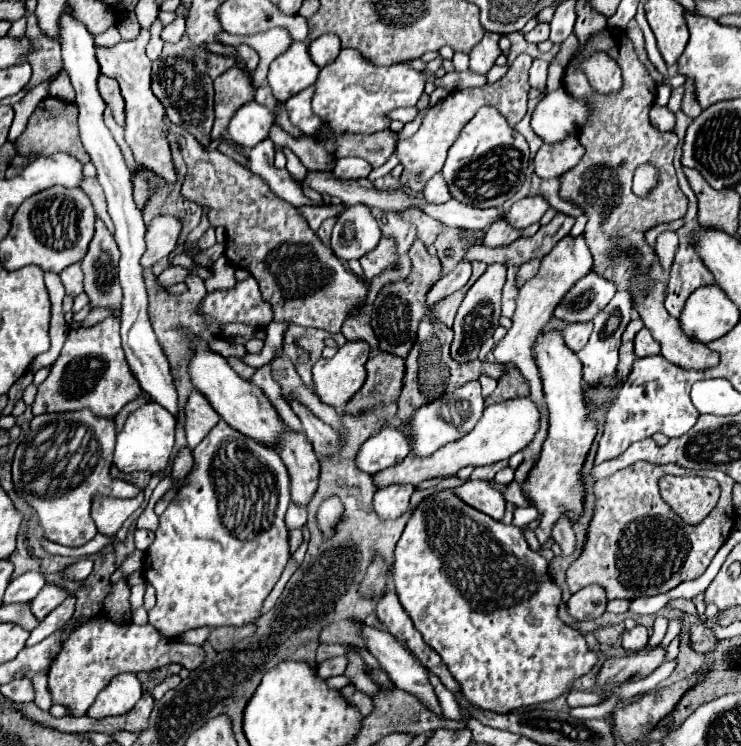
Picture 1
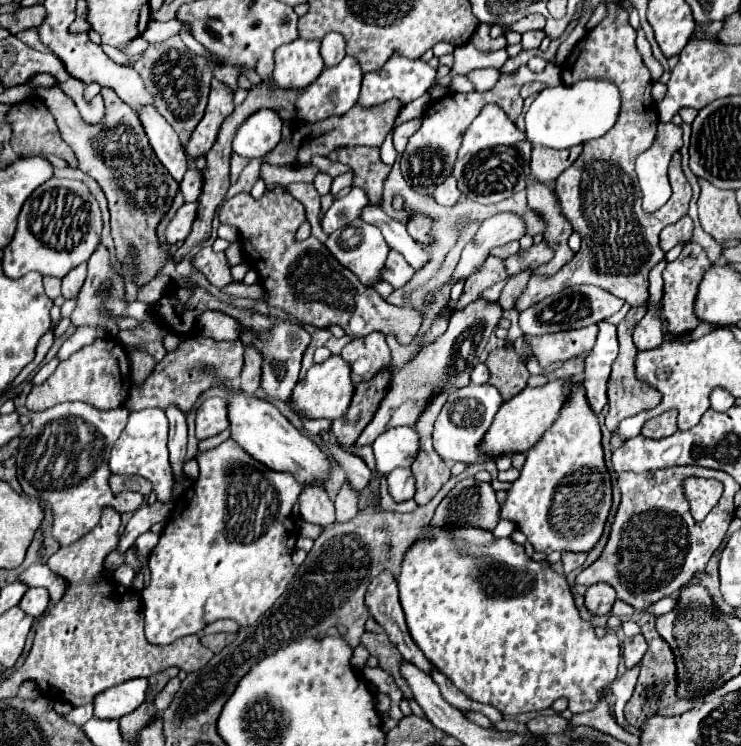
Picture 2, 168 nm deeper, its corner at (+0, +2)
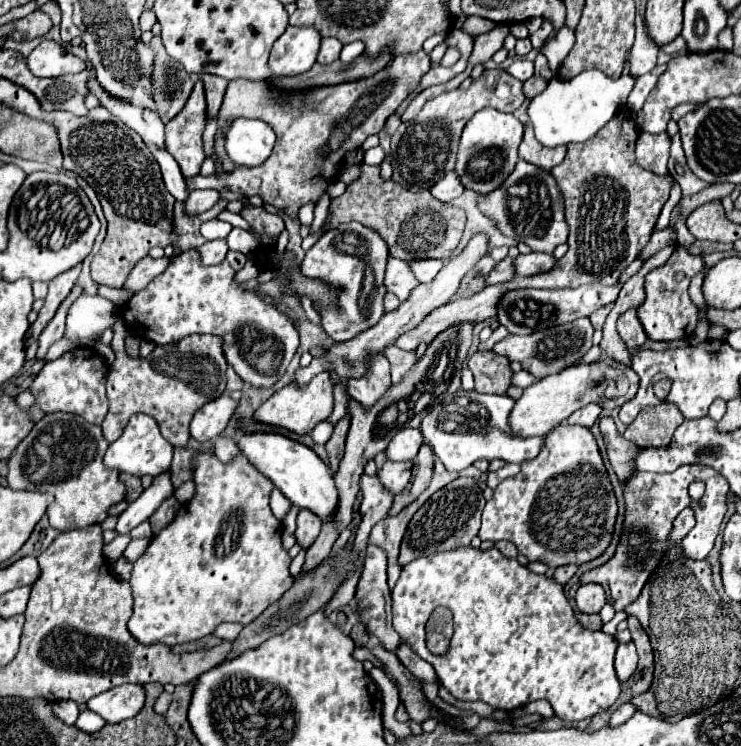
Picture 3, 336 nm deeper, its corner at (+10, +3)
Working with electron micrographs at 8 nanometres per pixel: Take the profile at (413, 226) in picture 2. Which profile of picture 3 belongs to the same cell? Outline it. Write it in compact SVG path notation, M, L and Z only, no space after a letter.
M360 167L360 179L354 181L342 197L332 199L326 219L326 231L336 229L340 223L358 221L368 229L374 229L388 243L388 251L396 259L448 259L462 239L462 231L466 225L464 211L456 205L446 205L434 199L430 191L414 193L392 179L382 179L380 167Z

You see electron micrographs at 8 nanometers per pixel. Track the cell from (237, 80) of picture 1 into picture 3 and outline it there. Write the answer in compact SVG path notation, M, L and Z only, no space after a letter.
M196 81L184 109L166 123L166 149L178 161L184 179L196 177L204 161L202 133L206 127L206 99L202 81Z

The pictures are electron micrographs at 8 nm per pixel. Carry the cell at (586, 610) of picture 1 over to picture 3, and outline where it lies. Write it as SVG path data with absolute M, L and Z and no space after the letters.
M598 583L580 585L574 599L576 599L578 611L582 611L582 613L598 613L604 607L604 603L606 603L604 589Z

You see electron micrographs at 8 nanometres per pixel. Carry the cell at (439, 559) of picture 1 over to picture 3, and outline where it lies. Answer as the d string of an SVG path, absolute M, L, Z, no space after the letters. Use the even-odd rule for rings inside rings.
M462 547L420 557L402 567L400 579L392 589L392 613L394 629L400 639L412 645L414 653L434 667L440 685L444 685L456 699L484 701L490 707L504 711L514 711L526 703L546 699L556 717L574 723L606 711L620 695L622 687L614 671L616 639L604 631L584 629L576 621L562 585L546 575L528 571L516 559L504 557L494 547L488 551ZM436 607L448 607L454 613L450 651L442 657L430 653L424 639L424 625Z

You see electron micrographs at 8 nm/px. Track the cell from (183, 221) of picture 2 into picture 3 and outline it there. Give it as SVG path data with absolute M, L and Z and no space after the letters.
M192 191L188 201L184 203L184 209L188 215L198 215L202 211L212 209L216 203L220 201L220 193L218 191Z

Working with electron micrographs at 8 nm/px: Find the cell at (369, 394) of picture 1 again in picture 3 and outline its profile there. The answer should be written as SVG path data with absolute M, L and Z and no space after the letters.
M344 417L336 427L334 427L334 433L330 437L330 441L326 443L326 451L328 451L328 457L330 457L330 469L336 473L338 471L338 463L344 455L344 443L346 443L346 435L348 435L348 427L350 427L350 421L348 417Z

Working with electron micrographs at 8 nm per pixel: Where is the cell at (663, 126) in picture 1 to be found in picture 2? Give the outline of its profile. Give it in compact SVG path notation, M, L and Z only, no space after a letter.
M658 122L658 136L656 142L638 156L636 160L636 174L638 184L642 190L642 210L644 212L656 212L660 206L664 206L670 198L670 182L668 182L668 164L676 150L682 146L682 128L672 122Z

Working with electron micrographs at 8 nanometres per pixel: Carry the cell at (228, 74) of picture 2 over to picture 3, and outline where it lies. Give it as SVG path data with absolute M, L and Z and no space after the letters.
M202 75L202 83L204 83L204 93L206 93L206 105L208 105L206 107L206 117L210 121L218 115L218 109L222 105L222 97L224 97L228 81L222 81L220 77Z

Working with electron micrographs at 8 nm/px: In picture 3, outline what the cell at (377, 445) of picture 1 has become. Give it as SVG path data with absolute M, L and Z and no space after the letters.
M406 429L400 431L388 445L386 455L392 461L412 461L422 445L420 429Z

